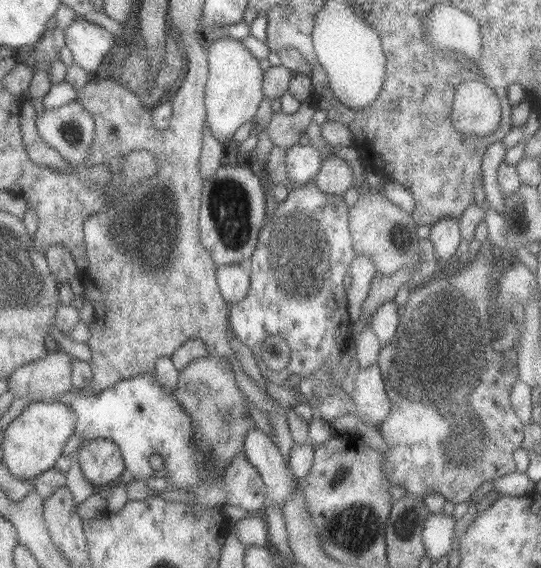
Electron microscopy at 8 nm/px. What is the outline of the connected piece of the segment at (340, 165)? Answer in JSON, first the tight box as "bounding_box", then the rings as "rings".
{"bounding_box":[313,156,352,196],"rings":[[[327,156],[314,174],[313,185],[324,194],[341,196],[352,187],[352,169],[338,156]]]}

